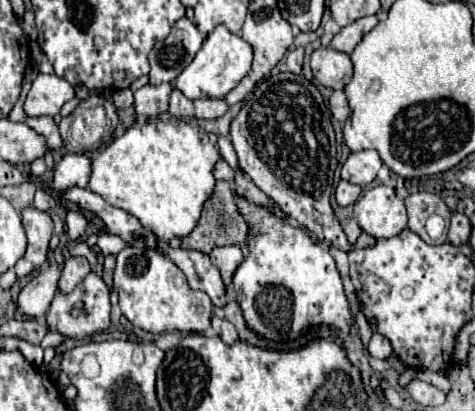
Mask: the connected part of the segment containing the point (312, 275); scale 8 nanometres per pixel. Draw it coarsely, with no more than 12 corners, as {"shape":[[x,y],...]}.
{"shape":[[235,204],[251,236],[233,274],[247,326],[271,340],[351,310],[309,230]]}

